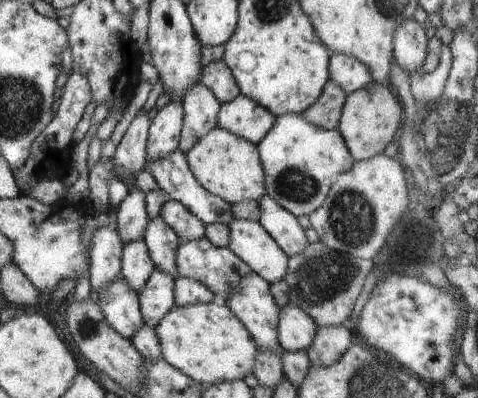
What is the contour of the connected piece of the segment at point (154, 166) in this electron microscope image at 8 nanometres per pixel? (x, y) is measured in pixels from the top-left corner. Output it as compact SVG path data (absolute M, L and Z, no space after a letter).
M180 149L176 152L171 152L170 156L155 161L149 159L146 163L146 170L153 176L159 188L167 194L169 200L181 202L183 206L203 222L203 225L207 226L212 223L224 223L227 225L233 219L231 205L219 196L208 192L199 184L189 169L185 153Z

